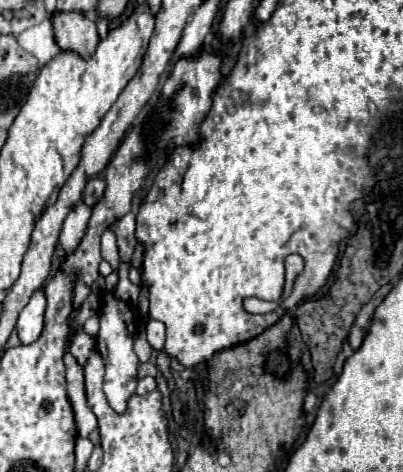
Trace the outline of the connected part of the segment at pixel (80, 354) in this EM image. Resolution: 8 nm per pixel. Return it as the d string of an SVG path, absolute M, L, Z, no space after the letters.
M82 333L82 335L74 335L72 339L72 345L70 345L70 355L80 363L84 365L90 351L94 349L94 339L88 335L88 333Z

